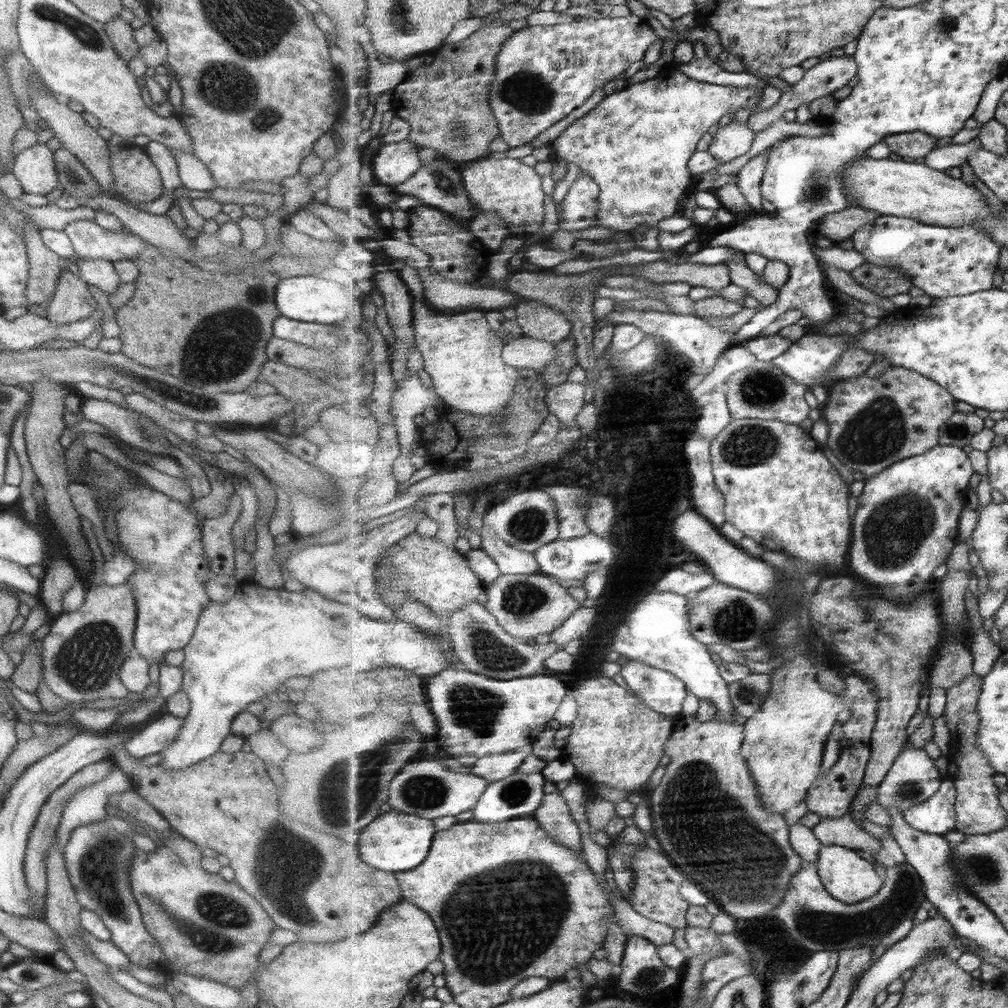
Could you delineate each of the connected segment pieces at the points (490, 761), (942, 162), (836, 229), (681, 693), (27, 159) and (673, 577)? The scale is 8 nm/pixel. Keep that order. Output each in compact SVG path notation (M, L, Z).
M527 744L516 752L486 756L472 766L472 772L490 783L508 778L518 773L517 770L526 762L526 758L534 753L534 747L533 744Z
M976 138L968 144L952 144L951 146L938 148L928 154L925 163L934 170L946 172L951 168L958 168L969 163L972 154L982 149L983 146L984 142L980 138Z
M852 206L848 210L842 210L842 212L824 217L820 221L818 231L819 234L838 243L852 239L860 228L878 220L881 216L878 211Z
M631 660L622 668L622 677L632 690L636 690L636 696L644 698L654 710L676 719L684 710L690 691L686 682L672 673Z
M36 144L18 153L12 173L28 194L48 195L58 186L52 152L46 144Z
M679 568L664 575L664 578L656 584L656 592L660 592L660 594L673 592L680 596L690 596L690 594L700 593L718 582L719 580L712 572L706 569L701 573L690 573Z

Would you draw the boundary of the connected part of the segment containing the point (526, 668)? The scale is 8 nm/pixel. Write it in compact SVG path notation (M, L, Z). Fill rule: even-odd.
M477 601L458 611L448 623L447 631L452 636L455 652L464 668L488 678L512 680L546 674L546 660L564 650L564 647L553 643L532 646L522 642L499 624L499 619L486 605Z

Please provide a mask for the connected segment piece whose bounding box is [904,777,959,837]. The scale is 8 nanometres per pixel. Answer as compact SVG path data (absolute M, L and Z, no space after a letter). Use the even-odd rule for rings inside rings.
M945 777L938 793L928 802L911 808L904 815L908 824L930 834L946 834L959 828L959 790L954 778Z

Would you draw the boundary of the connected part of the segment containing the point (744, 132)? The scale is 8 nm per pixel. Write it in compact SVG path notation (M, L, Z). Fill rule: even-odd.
M749 121L744 124L733 123L720 128L710 145L710 152L720 163L729 164L740 156L748 154L754 146L756 133L752 131Z

